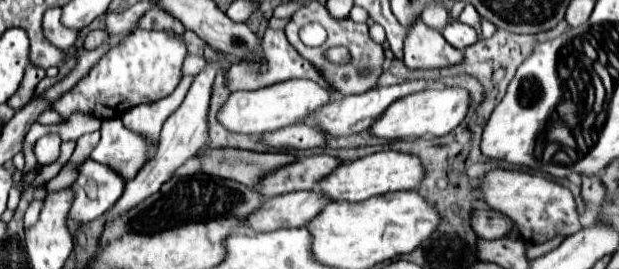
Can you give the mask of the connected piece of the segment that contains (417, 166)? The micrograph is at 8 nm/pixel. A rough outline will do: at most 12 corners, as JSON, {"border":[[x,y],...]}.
{"border":[[380,151],[338,167],[318,187],[332,201],[418,189],[418,155]]}

